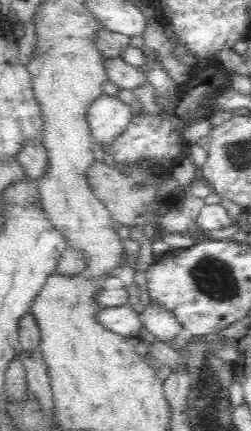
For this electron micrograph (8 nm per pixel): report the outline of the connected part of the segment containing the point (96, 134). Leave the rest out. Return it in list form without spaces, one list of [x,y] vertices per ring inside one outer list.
[[[100,94],[96,101],[87,107],[87,113],[91,136],[101,144],[107,155],[115,137],[119,136],[131,121],[130,106],[117,96]]]

